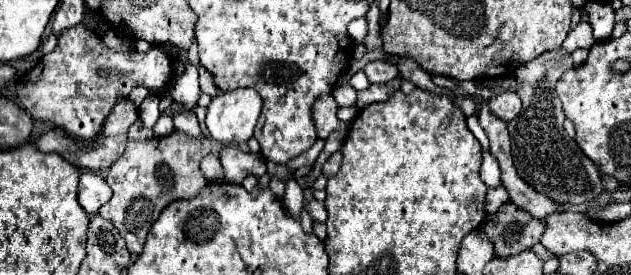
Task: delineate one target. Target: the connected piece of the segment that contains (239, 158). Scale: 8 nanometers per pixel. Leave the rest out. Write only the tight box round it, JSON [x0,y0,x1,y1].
[219,146,265,184]

